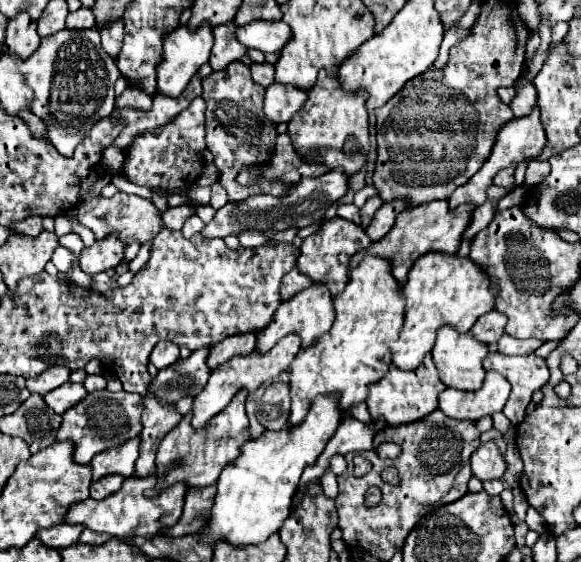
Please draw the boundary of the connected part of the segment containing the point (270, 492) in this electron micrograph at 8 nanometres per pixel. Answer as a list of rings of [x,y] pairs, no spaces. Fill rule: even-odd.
[[[329,393],[315,397],[305,419],[291,429],[263,431],[257,439],[249,439],[241,447],[241,455],[231,461],[217,481],[217,497],[209,525],[201,531],[201,543],[217,543],[219,539],[231,545],[255,545],[277,533],[285,517],[291,513],[293,497],[305,467],[313,465],[341,423],[339,395]]]

